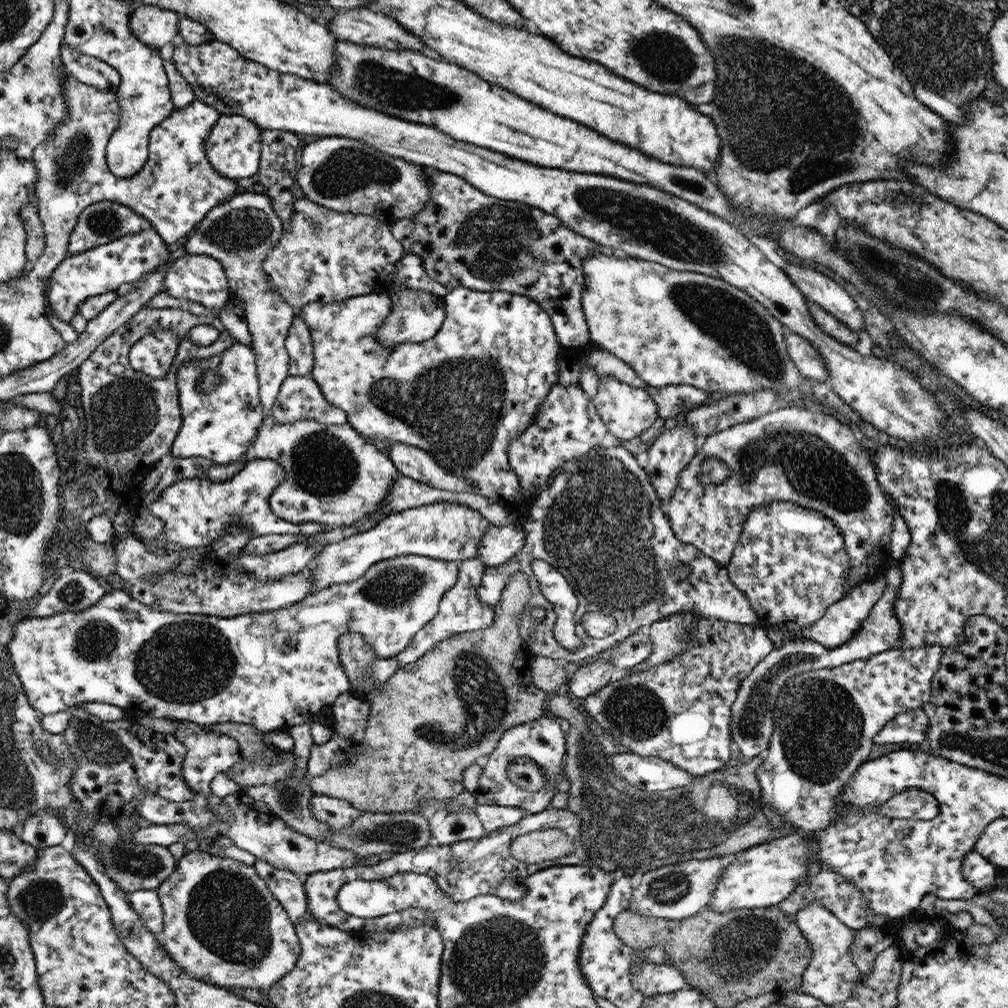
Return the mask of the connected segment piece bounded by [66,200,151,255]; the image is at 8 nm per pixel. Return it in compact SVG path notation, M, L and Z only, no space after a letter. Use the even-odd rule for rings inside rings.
M108 200L96 202L83 209L76 220L76 225L68 236L66 252L68 255L85 252L90 248L116 241L129 233L136 233L151 228L145 217L135 214L128 206L109 202Z

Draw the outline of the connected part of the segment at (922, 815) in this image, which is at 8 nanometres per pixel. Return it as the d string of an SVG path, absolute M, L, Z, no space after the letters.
M901 791L875 808L875 813L892 819L930 819L937 816L938 804L928 792Z

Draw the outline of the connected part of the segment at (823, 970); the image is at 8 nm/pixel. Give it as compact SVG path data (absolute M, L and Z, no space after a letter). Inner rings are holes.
M815 901L798 908L793 919L812 956L801 976L801 983L792 992L819 999L823 1005L840 1006L851 997L854 982L860 976L851 962L854 930L843 924L827 907Z

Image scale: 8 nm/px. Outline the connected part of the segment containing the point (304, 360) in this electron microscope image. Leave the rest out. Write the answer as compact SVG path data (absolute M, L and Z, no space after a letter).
M300 309L293 315L292 328L284 338L289 354L289 375L309 377L313 368L312 340L308 324L300 317Z

